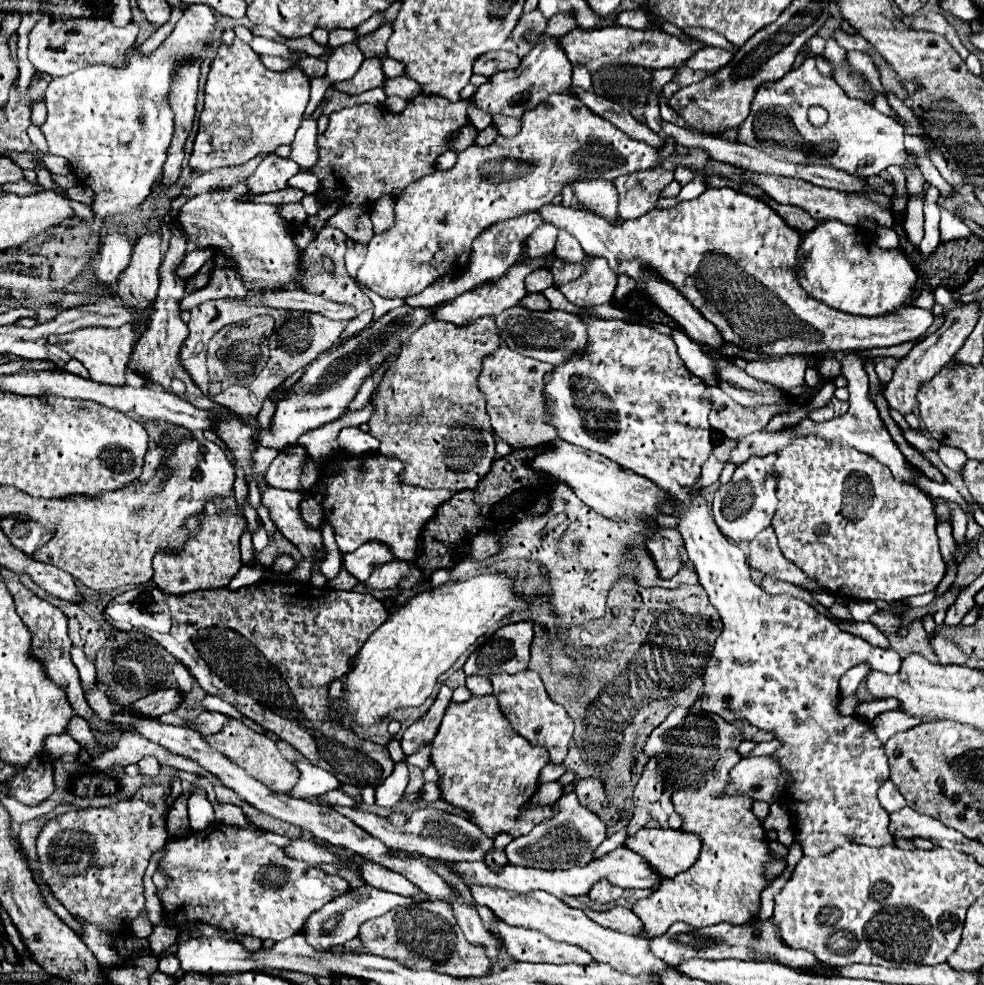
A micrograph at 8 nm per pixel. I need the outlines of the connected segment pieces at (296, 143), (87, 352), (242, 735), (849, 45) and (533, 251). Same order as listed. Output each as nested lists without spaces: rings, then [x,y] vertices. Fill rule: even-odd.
[[[303,118],[303,124],[297,130],[297,136],[291,144],[291,160],[301,166],[301,170],[309,170],[317,162],[317,122],[313,118]]]
[[[125,324],[121,328],[83,328],[63,336],[49,336],[49,344],[63,348],[65,352],[71,354],[71,358],[77,358],[79,362],[83,362],[93,382],[109,384],[109,386],[125,386],[125,372],[133,352],[133,344],[137,342],[137,336],[141,336],[143,330],[145,330],[145,324],[141,324],[141,328],[137,330],[133,328],[133,324]]]
[[[229,718],[225,728],[219,734],[213,736],[203,736],[207,744],[211,744],[215,750],[223,752],[229,760],[233,760],[235,764],[239,764],[241,768],[245,768],[251,776],[255,776],[257,780],[265,782],[271,790],[275,792],[291,792],[291,788],[297,784],[299,780],[299,770],[297,766],[293,766],[291,762],[287,762],[281,752],[277,750],[275,742],[265,736],[265,734],[257,734],[251,728],[247,728],[243,722]]]
[[[835,30],[833,32],[833,38],[839,44],[843,44],[845,50],[859,50],[859,52],[863,52],[863,50],[869,48],[869,42],[865,38],[861,38],[859,34],[845,34],[843,30]]]
[[[541,224],[525,240],[523,258],[533,260],[533,258],[541,258],[541,256],[553,252],[555,250],[555,240],[557,240],[557,228],[553,228],[553,224]]]

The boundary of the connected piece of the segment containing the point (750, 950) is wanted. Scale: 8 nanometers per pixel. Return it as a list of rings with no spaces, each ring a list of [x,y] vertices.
[[[769,918],[767,922],[755,922],[755,928],[761,930],[759,936],[753,934],[751,924],[743,926],[733,926],[733,924],[715,924],[707,928],[693,928],[685,922],[677,922],[665,932],[663,936],[657,936],[649,942],[649,950],[659,958],[665,960],[667,964],[677,966],[683,960],[691,958],[705,958],[705,960],[725,960],[725,958],[739,958],[739,960],[771,960],[771,962],[781,962],[791,968],[811,968],[811,966],[823,966],[811,952],[807,950],[793,950],[785,946],[777,934],[773,920]]]

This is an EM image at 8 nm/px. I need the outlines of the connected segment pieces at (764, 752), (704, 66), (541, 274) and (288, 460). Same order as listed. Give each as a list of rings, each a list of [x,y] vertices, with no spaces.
[[[771,740],[771,742],[761,742],[761,744],[757,744],[749,754],[744,755],[743,758],[747,758],[747,756],[769,756],[769,754],[773,754],[773,750],[777,750],[781,744],[777,742],[777,740]]]
[[[703,48],[699,50],[693,58],[689,58],[685,62],[685,66],[695,68],[695,70],[705,70],[705,72],[715,72],[717,68],[723,68],[725,64],[729,64],[729,60],[733,58],[731,50],[723,50],[723,48]]]
[[[547,268],[535,270],[525,278],[527,292],[543,292],[549,286],[553,286],[553,276],[551,276],[551,270],[547,270]]]
[[[301,446],[285,448],[271,462],[271,466],[265,474],[265,484],[273,486],[273,488],[283,488],[283,490],[299,488],[301,464],[305,462],[305,458],[307,458],[307,452]]]

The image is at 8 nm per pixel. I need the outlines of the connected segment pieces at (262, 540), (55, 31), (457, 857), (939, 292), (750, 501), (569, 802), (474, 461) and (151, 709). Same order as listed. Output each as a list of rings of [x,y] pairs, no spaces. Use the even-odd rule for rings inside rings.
[[[262,522],[259,526],[259,530],[257,530],[255,534],[252,534],[252,542],[256,553],[262,551],[267,546],[269,538]]]
[[[43,14],[29,32],[29,60],[39,72],[51,76],[67,76],[79,68],[93,64],[113,64],[113,68],[125,64],[129,48],[139,34],[139,26],[129,22],[125,28],[113,26],[109,16],[91,16],[77,20],[61,20],[49,14]]]
[[[305,796],[307,802],[311,804],[321,804],[329,806],[335,812],[341,812],[349,820],[353,820],[359,828],[369,832],[371,836],[383,840],[391,850],[401,850],[407,854],[419,854],[427,858],[445,858],[445,860],[455,860],[455,862],[473,862],[473,860],[483,860],[485,854],[493,846],[493,838],[487,838],[475,824],[471,824],[465,816],[451,814],[451,812],[441,812],[435,808],[423,808],[419,812],[413,812],[411,820],[405,826],[395,826],[389,823],[385,818],[379,817],[373,813],[363,812],[359,808],[345,808],[345,806],[333,806],[321,796]]]
[[[937,288],[933,294],[935,294],[935,302],[939,302],[941,306],[945,306],[947,310],[957,308],[957,306],[961,304],[961,302],[953,300],[953,296],[951,296],[951,290],[949,290],[949,288],[947,288],[947,290],[945,290],[945,288]]]
[[[775,454],[765,458],[751,458],[749,462],[737,466],[733,478],[729,484],[719,486],[713,498],[713,518],[717,528],[735,544],[751,542],[763,528],[771,524],[773,512],[777,508],[777,496],[775,496],[775,478],[769,474],[771,466],[775,462]]]
[[[575,792],[563,794],[557,808],[559,810],[555,812],[553,820],[537,824],[531,834],[519,836],[507,846],[507,858],[511,864],[535,866],[541,870],[567,870],[573,866],[585,866],[589,860],[593,860],[595,848],[605,840],[603,820],[589,808],[581,806]]]
[[[491,316],[473,320],[473,324],[457,326],[449,322],[429,320],[425,328],[419,328],[409,344],[401,348],[397,362],[381,378],[375,396],[375,412],[369,420],[369,432],[381,442],[379,454],[391,454],[403,460],[405,470],[401,482],[421,488],[447,488],[447,490],[467,490],[471,484],[489,472],[495,456],[495,438],[491,422],[485,410],[485,396],[477,388],[477,376],[481,372],[481,360],[485,354],[501,346],[501,336],[495,328]],[[455,420],[475,420],[475,426],[455,426]]]
[[[163,688],[163,690],[151,692],[149,696],[135,702],[133,712],[137,712],[137,714],[141,712],[143,716],[159,718],[161,714],[167,714],[167,712],[173,712],[175,708],[179,708],[181,700],[183,700],[181,688]]]

